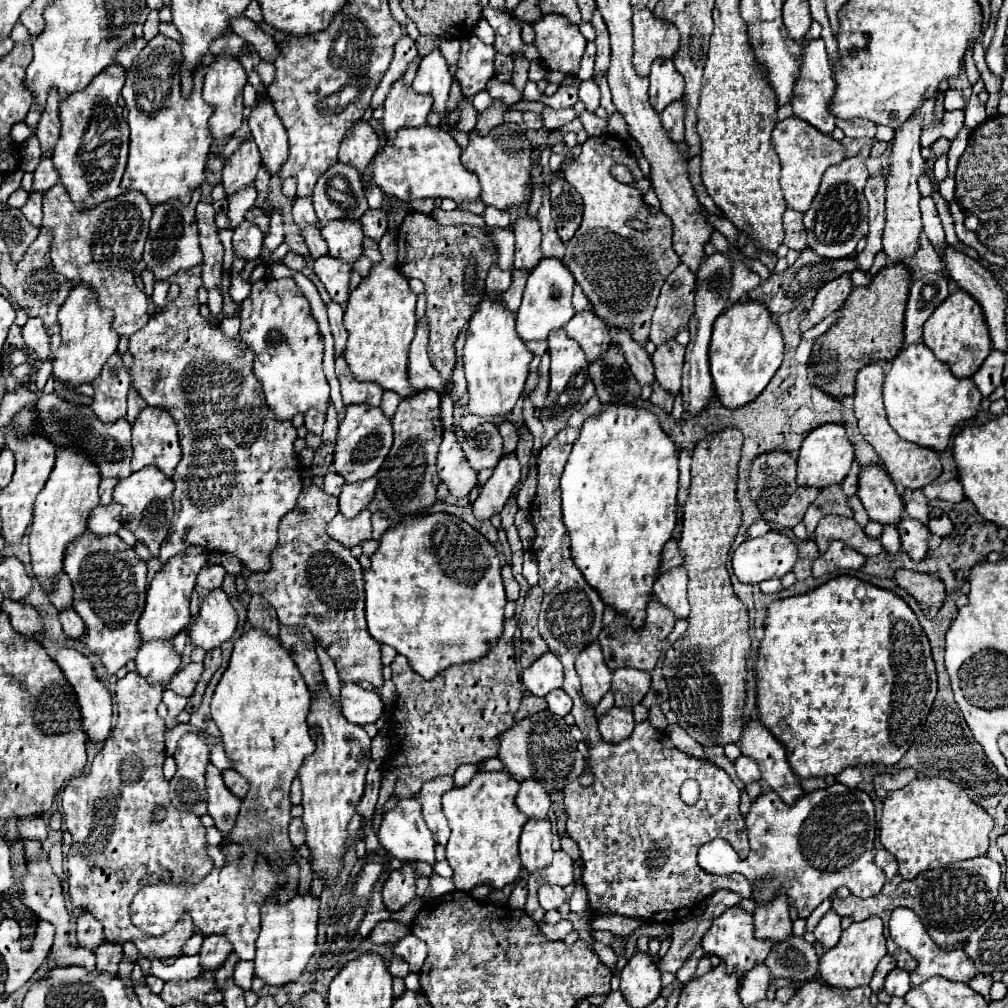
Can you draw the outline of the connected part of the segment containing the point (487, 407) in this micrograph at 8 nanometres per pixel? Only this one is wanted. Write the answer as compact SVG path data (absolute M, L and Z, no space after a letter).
M487 292L481 296L481 304L469 322L463 358L469 394L467 410L475 416L507 416L525 388L533 354L517 336L515 314L503 306L499 296L491 298Z

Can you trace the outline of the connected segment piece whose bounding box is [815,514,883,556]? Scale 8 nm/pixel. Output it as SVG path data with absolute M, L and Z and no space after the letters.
M831 514L831 516L825 516L815 530L815 542L819 546L819 552L825 554L833 540L841 540L849 544L853 550L857 550L863 556L877 556L883 552L881 540L869 538L853 518Z

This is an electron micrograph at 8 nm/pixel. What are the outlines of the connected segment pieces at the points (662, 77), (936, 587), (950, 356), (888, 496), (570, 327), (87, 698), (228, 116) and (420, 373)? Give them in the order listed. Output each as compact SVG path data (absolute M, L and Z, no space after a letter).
M655 60L649 80L649 102L655 112L661 114L671 102L681 100L685 84L681 74L675 72L673 60Z
M899 570L895 574L895 582L917 600L917 604L929 618L933 618L945 602L945 584L931 574Z
M957 290L951 294L925 322L923 328L923 342L933 350L933 354L945 362L955 378L971 378L985 358L991 354L991 336L985 324L985 316L981 312L981 306L973 296L969 296L963 290Z
M879 466L861 468L861 484L857 496L873 522L897 526L905 518L905 506L897 494L895 484Z
M591 310L575 314L569 320L569 324L565 326L565 332L567 332L569 338L579 342L579 346L583 348L589 364L599 360L611 344L611 336L607 332L607 326L603 324L603 320L597 320L591 314Z
M69 648L59 650L55 662L59 664L59 668L65 674L67 682L75 690L79 712L81 712L81 730L87 734L87 738L91 742L95 742L95 744L103 742L109 736L109 732L111 732L111 694L109 694L107 686L101 684L95 678L95 670L93 670L89 658L83 656L83 654L79 654L77 650L69 650Z
M221 52L219 56L215 56L215 62L211 66L207 66L205 86L203 86L203 100L209 102L215 108L215 112L209 120L213 138L217 138L217 140L231 138L233 132L237 132L241 128L241 120L243 120L243 86L245 86L245 82L247 82L247 74L245 74L239 58L231 56L229 52Z
M421 318L417 320L417 334L409 350L409 382L415 390L433 389L443 394L447 386L441 384L441 376L437 376L437 370L433 368L429 356L427 356L427 340L429 340L429 320Z

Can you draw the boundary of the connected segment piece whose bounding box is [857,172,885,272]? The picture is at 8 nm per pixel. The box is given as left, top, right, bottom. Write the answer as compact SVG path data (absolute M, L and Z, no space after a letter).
M883 172L869 176L867 186L865 186L865 196L869 202L869 236L867 236L865 250L857 256L857 262L861 264L863 272L871 268L875 254L883 250L881 246L881 236L885 228L885 176Z

